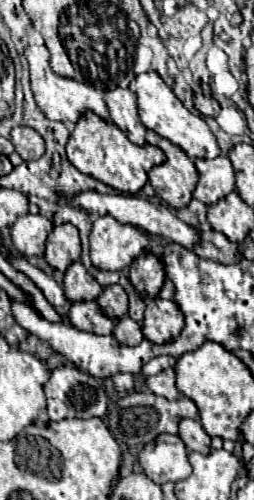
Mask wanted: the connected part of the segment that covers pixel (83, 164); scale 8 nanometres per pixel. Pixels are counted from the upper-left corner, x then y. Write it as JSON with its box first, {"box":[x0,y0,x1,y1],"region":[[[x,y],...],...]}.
{"box":[66,110,166,194],"region":[[[86,110],[78,118],[78,122],[68,138],[68,144],[66,144],[66,156],[82,174],[88,174],[120,192],[126,192],[126,194],[140,192],[142,186],[148,182],[148,170],[152,168],[152,164],[158,166],[166,160],[166,156],[162,154],[162,150],[158,146],[132,144],[116,124],[102,120],[92,110]]]}

